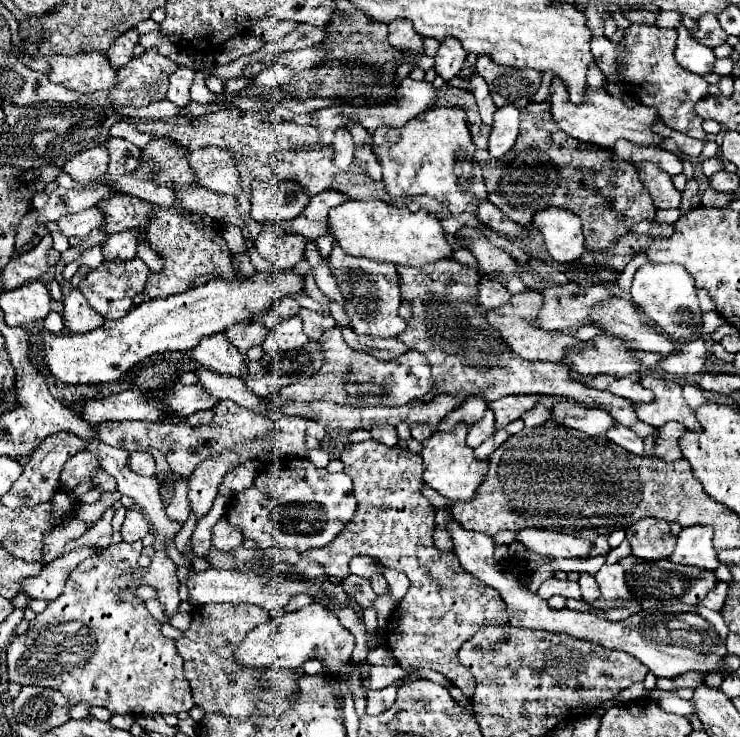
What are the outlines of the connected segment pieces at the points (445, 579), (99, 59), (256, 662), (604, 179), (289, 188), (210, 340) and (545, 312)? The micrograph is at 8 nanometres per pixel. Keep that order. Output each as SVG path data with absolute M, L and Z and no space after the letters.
M365 440L359 444L349 444L343 454L341 462L345 464L345 474L353 480L355 486L355 498L357 498L357 516L343 528L343 532L327 546L309 550L307 556L315 562L319 562L325 568L327 576L333 576L337 580L345 580L349 576L349 562L355 556L373 556L379 564L383 564L389 570L403 572L411 580L411 588L405 594L405 598L399 602L399 606L393 610L389 624L385 628L385 646L393 652L395 660L403 668L431 668L447 676L467 698L473 696L475 690L475 678L467 668L463 668L457 660L459 646L469 640L479 628L487 624L505 624L507 622L507 604L501 598L501 594L485 586L481 580L465 572L455 560L453 552L439 550L433 544L433 518L435 510L429 504L427 498L421 494L421 472L423 472L423 460L419 454L409 452L407 448L399 446L385 446L375 440Z
M79 52L73 56L55 54L49 58L51 70L47 78L77 92L105 90L115 84L115 68L107 64L107 56L99 52Z
M309 604L301 610L289 612L281 618L269 618L259 624L247 636L235 644L233 660L243 668L299 668L307 658L319 658L323 666L337 668L343 660L349 660L355 646L354 637L347 628L339 624L339 619L333 612L319 606Z
M547 102L529 104L521 108L521 132L507 156L495 160L489 152L477 152L475 158L483 170L487 200L491 200L491 204L525 226L531 224L539 210L551 206L571 210L581 218L585 244L593 252L611 248L637 222L655 218L657 210L653 200L633 164L619 160L609 148L585 146L575 138L557 138L555 132L553 138L541 138L549 134L547 126L551 126Z
M255 180L251 216L261 224L267 220L293 220L307 208L309 200L311 198L305 194L305 190L299 188L299 184L293 180L281 182L277 192L271 182Z
M217 332L217 334L207 336L189 352L203 368L207 368L211 372L233 374L233 376L243 376L243 372L247 372L243 356L225 338L225 332Z
M575 284L551 286L543 290L543 308L537 316L537 324L545 330L567 330L591 324L589 310L599 302L611 300L613 292L607 284L579 288Z

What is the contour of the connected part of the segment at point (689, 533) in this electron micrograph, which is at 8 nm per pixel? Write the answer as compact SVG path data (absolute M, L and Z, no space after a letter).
M707 526L683 528L677 536L677 546L669 556L671 562L677 564L691 564L697 568L717 568L717 552L711 544L713 532Z

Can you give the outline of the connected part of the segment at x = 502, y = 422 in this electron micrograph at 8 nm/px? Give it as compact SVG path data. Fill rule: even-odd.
M517 394L517 396L503 396L503 400L495 400L489 404L489 408L495 412L495 424L497 428L503 428L511 424L513 420L521 418L529 408L533 408L541 400L539 394Z

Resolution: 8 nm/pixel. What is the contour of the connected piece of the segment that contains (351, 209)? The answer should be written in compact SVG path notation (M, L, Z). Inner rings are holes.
M349 200L329 210L329 224L335 240L351 256L365 256L379 262L403 266L427 266L441 258L451 258L453 248L447 244L441 222L429 212L409 212L381 200Z

